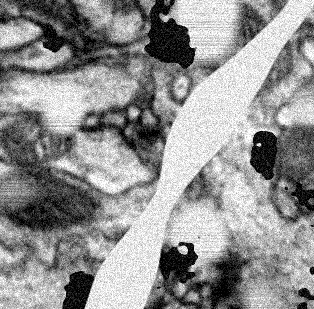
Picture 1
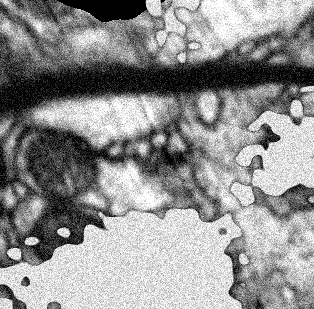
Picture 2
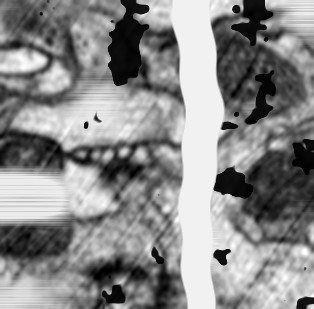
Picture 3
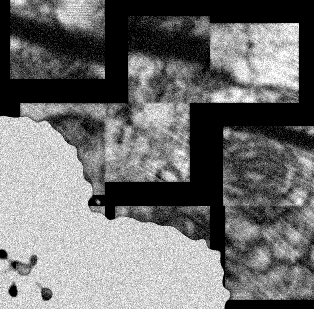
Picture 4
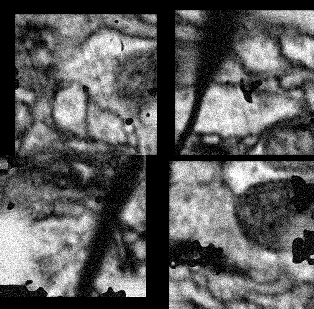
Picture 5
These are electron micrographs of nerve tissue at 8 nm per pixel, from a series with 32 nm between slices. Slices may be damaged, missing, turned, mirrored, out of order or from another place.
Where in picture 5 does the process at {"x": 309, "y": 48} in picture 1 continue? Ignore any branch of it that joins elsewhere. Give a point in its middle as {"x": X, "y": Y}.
{"x": 69, "y": 110}

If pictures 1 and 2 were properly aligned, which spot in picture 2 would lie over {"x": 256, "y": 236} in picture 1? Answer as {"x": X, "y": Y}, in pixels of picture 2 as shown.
{"x": 253, "y": 236}

